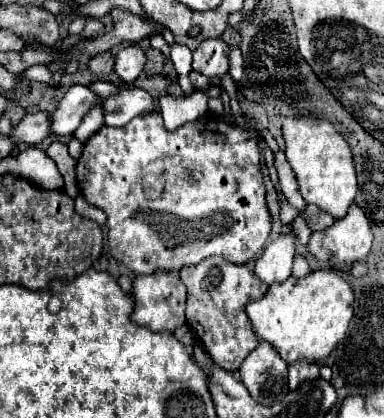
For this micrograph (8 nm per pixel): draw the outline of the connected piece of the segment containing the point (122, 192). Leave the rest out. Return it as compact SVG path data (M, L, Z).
M156 110L146 114L146 116L136 116L132 122L128 122L122 128L114 128L114 126L106 126L104 124L84 144L82 158L78 160L78 186L80 186L80 192L84 194L84 198L88 202L96 204L98 208L102 208L106 212L106 216L108 216L108 246L110 246L110 254L118 262L122 262L126 268L130 268L136 276L154 274L156 268L162 268L166 272L178 272L182 266L192 266L192 264L200 262L202 258L208 258L208 256L222 256L222 258L226 258L226 260L230 260L234 264L246 264L266 244L266 238L268 238L270 228L272 228L272 214L270 214L268 204L266 204L266 186L264 186L262 156L260 156L258 138L248 134L242 126L226 124L222 114L216 114L216 112L210 112L210 110L204 116L200 116L198 120L188 122L188 124L180 126L174 132L164 128L164 120L162 120L160 112L156 112Z

